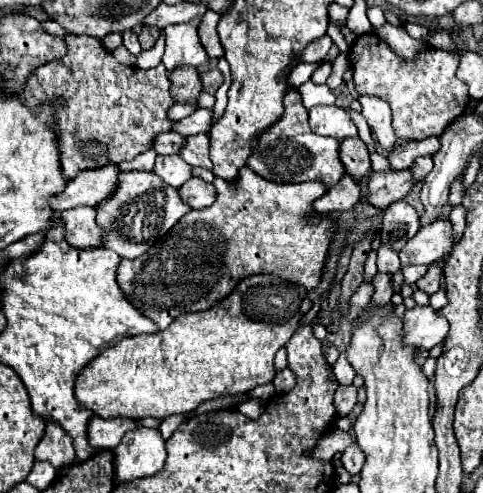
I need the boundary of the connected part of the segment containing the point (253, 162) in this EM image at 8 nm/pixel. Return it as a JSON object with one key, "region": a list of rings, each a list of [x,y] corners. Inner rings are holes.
{"region":[[[288,89],[286,93],[282,119],[254,137],[252,155],[248,157],[246,165],[260,177],[274,183],[304,183],[318,179],[326,189],[330,189],[344,175],[344,167],[338,155],[338,141],[312,133],[308,125],[308,111],[304,109],[300,95],[296,89]]]}

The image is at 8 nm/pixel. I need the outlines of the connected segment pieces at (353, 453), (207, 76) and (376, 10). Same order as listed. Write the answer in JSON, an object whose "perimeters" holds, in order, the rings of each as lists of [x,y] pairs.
{"perimeters":[[[[352,443],[344,453],[342,453],[342,465],[350,475],[358,475],[362,465],[364,465],[364,453],[356,443]]],[[[210,69],[210,71],[206,71],[206,73],[200,73],[200,81],[202,81],[202,87],[204,87],[204,91],[206,93],[210,93],[210,95],[214,95],[214,91],[222,85],[222,73],[218,71],[218,69]]],[[[370,7],[370,9],[368,9],[368,19],[370,19],[372,27],[374,27],[374,33],[376,33],[380,27],[386,25],[386,17],[384,17],[384,11],[382,11],[380,7]]]]}

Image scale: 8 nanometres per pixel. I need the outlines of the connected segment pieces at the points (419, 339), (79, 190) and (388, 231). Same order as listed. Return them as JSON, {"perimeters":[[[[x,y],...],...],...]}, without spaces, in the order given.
{"perimeters":[[[[416,305],[414,309],[408,309],[404,313],[404,345],[416,347],[416,349],[432,349],[434,345],[442,343],[448,333],[448,321],[436,311],[426,305]]],[[[106,165],[94,171],[82,171],[78,177],[70,179],[66,189],[50,197],[50,207],[54,211],[66,211],[80,205],[96,207],[100,201],[108,199],[118,181],[118,167]]],[[[400,199],[384,211],[380,243],[400,253],[402,247],[408,243],[408,239],[416,235],[418,227],[420,227],[418,213],[404,199]]]]}

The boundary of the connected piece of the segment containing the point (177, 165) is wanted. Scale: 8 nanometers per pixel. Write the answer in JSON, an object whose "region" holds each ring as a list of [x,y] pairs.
{"region":[[[158,155],[152,171],[158,177],[162,177],[162,181],[166,181],[166,185],[170,185],[174,189],[184,185],[192,177],[192,167],[180,155],[166,155],[166,157]]]}

